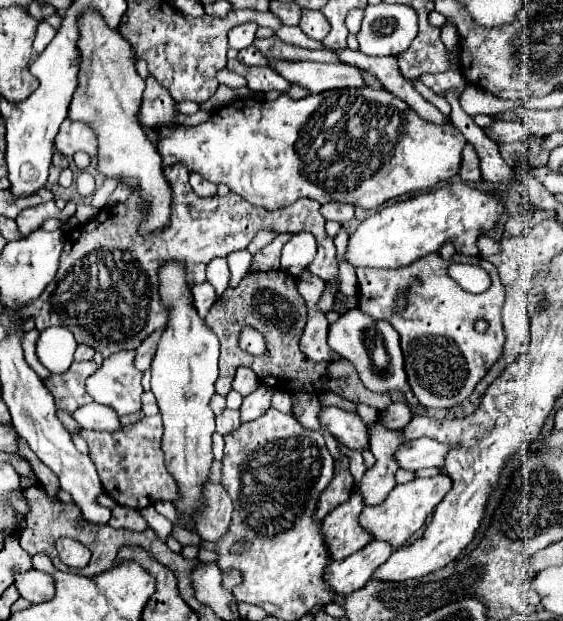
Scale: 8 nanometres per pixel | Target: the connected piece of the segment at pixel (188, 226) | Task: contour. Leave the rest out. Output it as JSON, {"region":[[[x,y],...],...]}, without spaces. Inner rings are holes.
{"region":[[[183,164],[165,168],[163,176],[173,192],[169,226],[145,236],[139,232],[143,198],[135,190],[135,194],[121,206],[107,206],[91,222],[71,228],[65,234],[65,246],[55,278],[37,300],[21,310],[23,320],[33,318],[39,332],[47,326],[63,326],[73,332],[79,344],[95,348],[103,358],[121,350],[135,350],[151,332],[163,328],[169,318],[169,310],[159,298],[159,268],[163,264],[183,262],[187,284],[193,288],[195,284],[205,282],[205,266],[213,258],[247,248],[259,228],[291,234],[307,230],[315,234],[319,252],[307,270],[325,282],[339,282],[335,244],[325,232],[325,220],[319,216],[321,204],[317,200],[299,198],[287,208],[269,212],[249,204],[235,192],[213,198],[197,196],[189,186],[189,170]]]}

